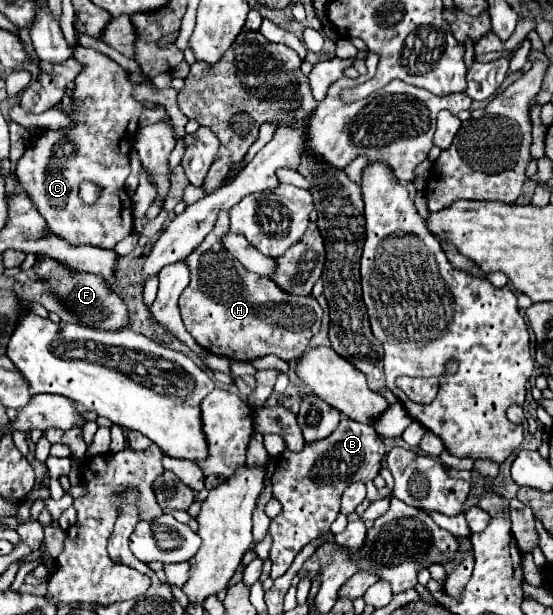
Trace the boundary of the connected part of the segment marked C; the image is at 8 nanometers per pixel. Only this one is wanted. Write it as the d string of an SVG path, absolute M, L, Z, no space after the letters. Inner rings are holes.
M78 47L73 57L85 67L76 79L74 91L78 113L72 115L72 119L76 119L78 125L68 133L44 131L36 145L26 149L18 161L16 175L52 233L72 245L88 243L114 249L118 241L132 233L132 201L124 183L130 175L128 153L144 103L136 101L132 95L136 83L132 83L128 73L104 53ZM84 179L92 179L104 189L96 205L84 205L78 199L78 185Z

